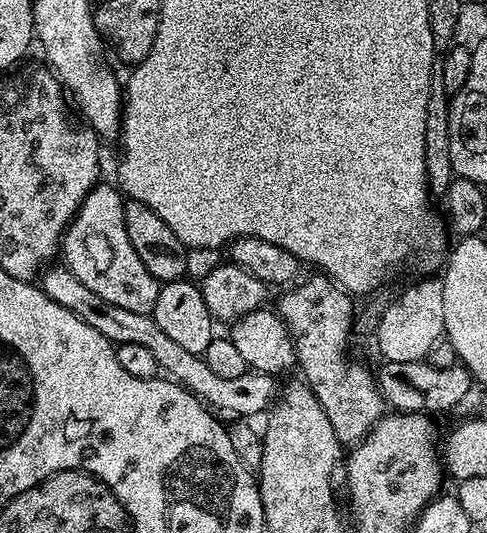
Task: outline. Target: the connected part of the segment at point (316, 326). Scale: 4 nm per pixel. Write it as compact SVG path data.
M315 272L312 278L304 277L298 284L284 289L279 298L277 313L283 322L291 329L295 340L298 369L303 369L302 377L311 391L317 396L321 408L325 408L325 416L329 416L329 424L333 424L333 432L337 432L337 440L347 448L363 441L372 428L385 416L385 403L379 393L376 375L367 366L354 362L347 355L347 345L353 339L353 327L357 317L357 306L354 306L352 295L343 287L328 278L322 272Z

